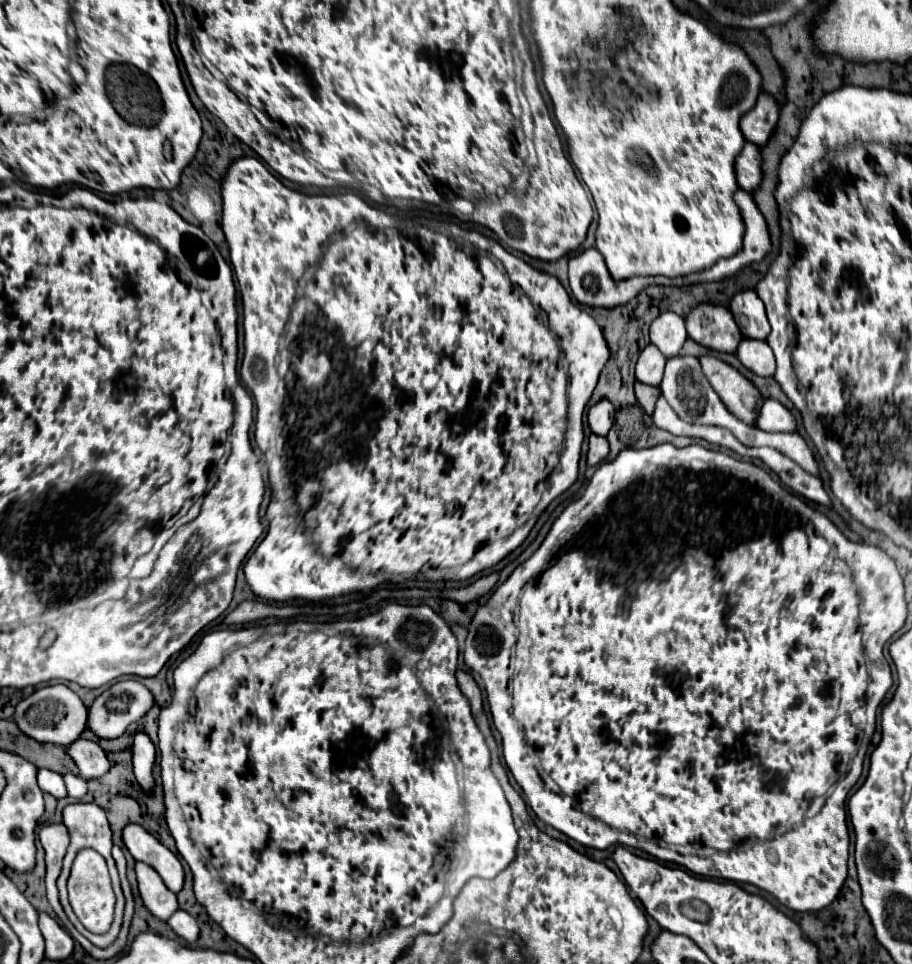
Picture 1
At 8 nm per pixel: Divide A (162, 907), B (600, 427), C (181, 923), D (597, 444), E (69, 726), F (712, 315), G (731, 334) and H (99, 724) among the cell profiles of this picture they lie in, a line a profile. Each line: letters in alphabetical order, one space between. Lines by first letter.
A
B
C
D
E
F G
H

